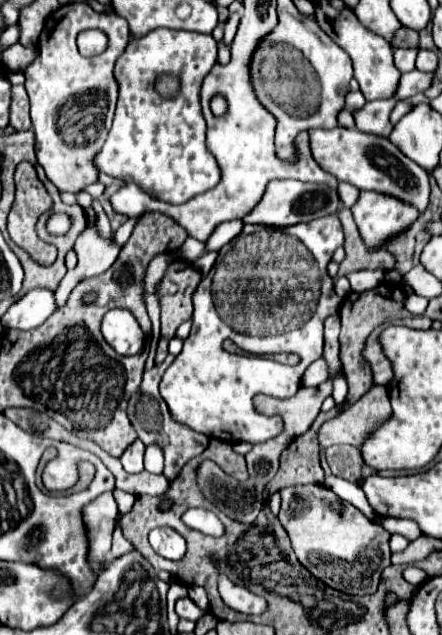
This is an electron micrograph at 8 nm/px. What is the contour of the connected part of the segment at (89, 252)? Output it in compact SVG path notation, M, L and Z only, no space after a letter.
M89 226L85 228L77 242L75 242L75 252L79 258L77 268L69 270L65 274L65 278L61 280L57 292L55 292L55 300L57 306L63 306L71 294L71 290L83 280L83 278L91 278L95 274L101 274L103 270L107 270L119 256L121 246L113 242L113 234L111 236L101 236L97 232L97 226Z

